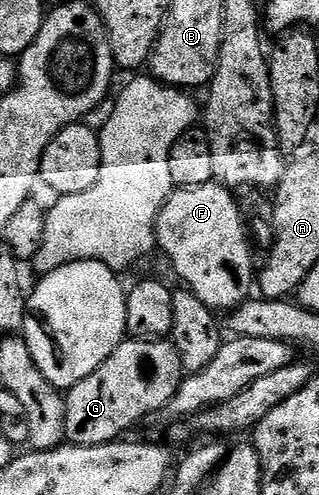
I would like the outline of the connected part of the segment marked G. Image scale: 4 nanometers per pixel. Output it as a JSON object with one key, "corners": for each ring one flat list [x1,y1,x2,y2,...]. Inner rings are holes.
{"corners":[[125,339,121,341,112,354,108,356,98,368,90,375,86,375,86,379,82,379,71,389,67,390,64,397,64,439,70,445,109,445,112,441,123,438,127,429,132,429,139,423,143,417,148,417,151,413,159,414,164,406,170,403,170,399,174,399,174,395,178,391,178,387,185,379,185,371,182,367,182,359,178,359,178,351,172,346,171,340,168,339]]}

